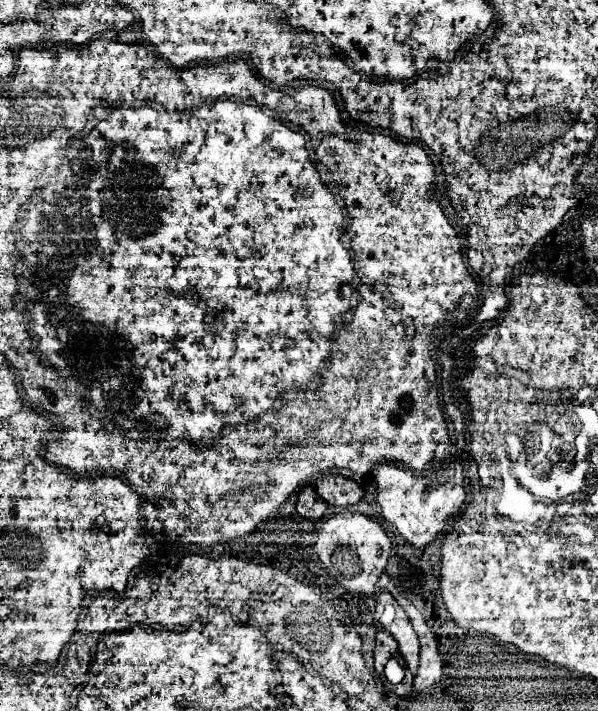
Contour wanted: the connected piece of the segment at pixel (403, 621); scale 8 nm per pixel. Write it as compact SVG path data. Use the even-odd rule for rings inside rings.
M381 591L377 597L375 625L379 631L387 631L389 635L393 635L407 669L415 673L419 667L419 641L405 611L399 607L399 603L391 597L389 591Z

